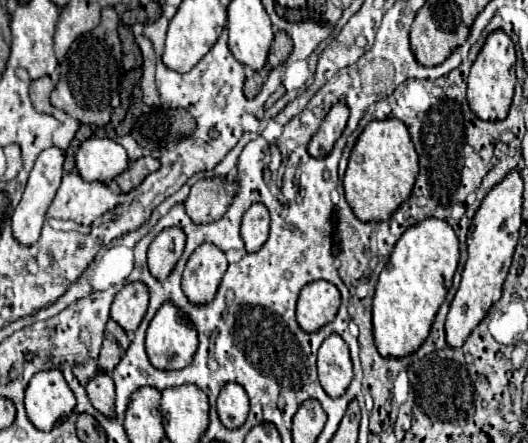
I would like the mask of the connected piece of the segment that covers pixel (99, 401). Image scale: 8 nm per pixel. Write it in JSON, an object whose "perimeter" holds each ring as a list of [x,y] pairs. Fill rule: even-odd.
{"perimeter":[[[98,372],[94,378],[90,378],[86,392],[96,410],[100,410],[104,416],[114,414],[114,382],[110,372]]]}

